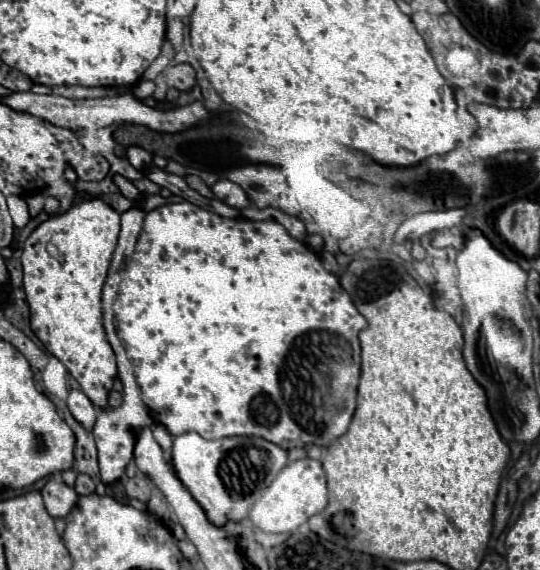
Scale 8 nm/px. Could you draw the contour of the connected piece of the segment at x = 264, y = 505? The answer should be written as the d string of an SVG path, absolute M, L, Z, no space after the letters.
M299 459L287 463L273 483L267 487L263 497L251 507L249 519L253 525L265 533L291 533L299 525L307 523L309 517L321 513L327 507L327 479L319 461L315 459Z

